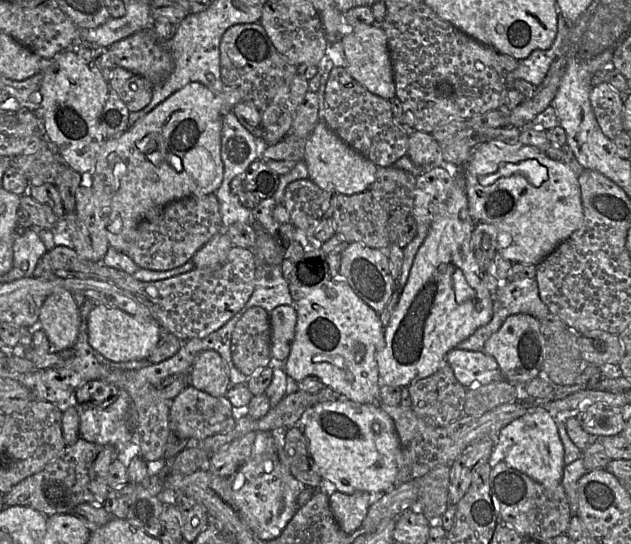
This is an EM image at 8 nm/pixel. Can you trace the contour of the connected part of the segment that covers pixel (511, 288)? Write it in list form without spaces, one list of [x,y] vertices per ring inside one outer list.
[[[536,278],[518,281],[500,280],[499,288],[493,296],[491,319],[456,348],[470,351],[483,350],[487,340],[506,318],[518,313],[529,314],[539,320],[550,313],[540,298]]]

